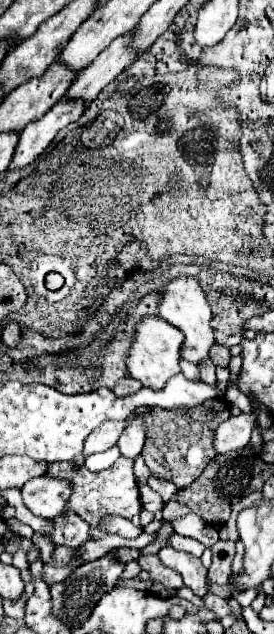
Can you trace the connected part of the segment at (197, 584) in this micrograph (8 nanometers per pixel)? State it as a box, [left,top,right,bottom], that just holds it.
[158,546,208,598]

